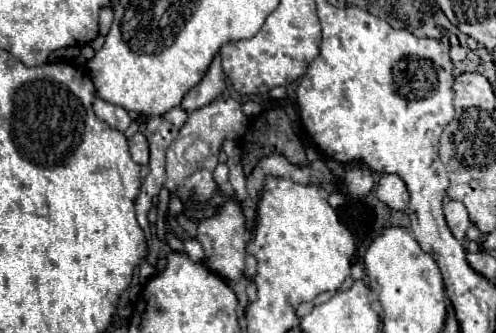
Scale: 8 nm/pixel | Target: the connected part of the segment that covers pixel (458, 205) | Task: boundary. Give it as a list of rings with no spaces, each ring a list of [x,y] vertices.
[[[456,200],[444,202],[444,216],[446,216],[448,228],[452,230],[454,238],[456,240],[464,240],[466,230],[470,226],[470,218],[468,218],[468,212],[466,212],[464,204],[462,202],[456,202]]]

